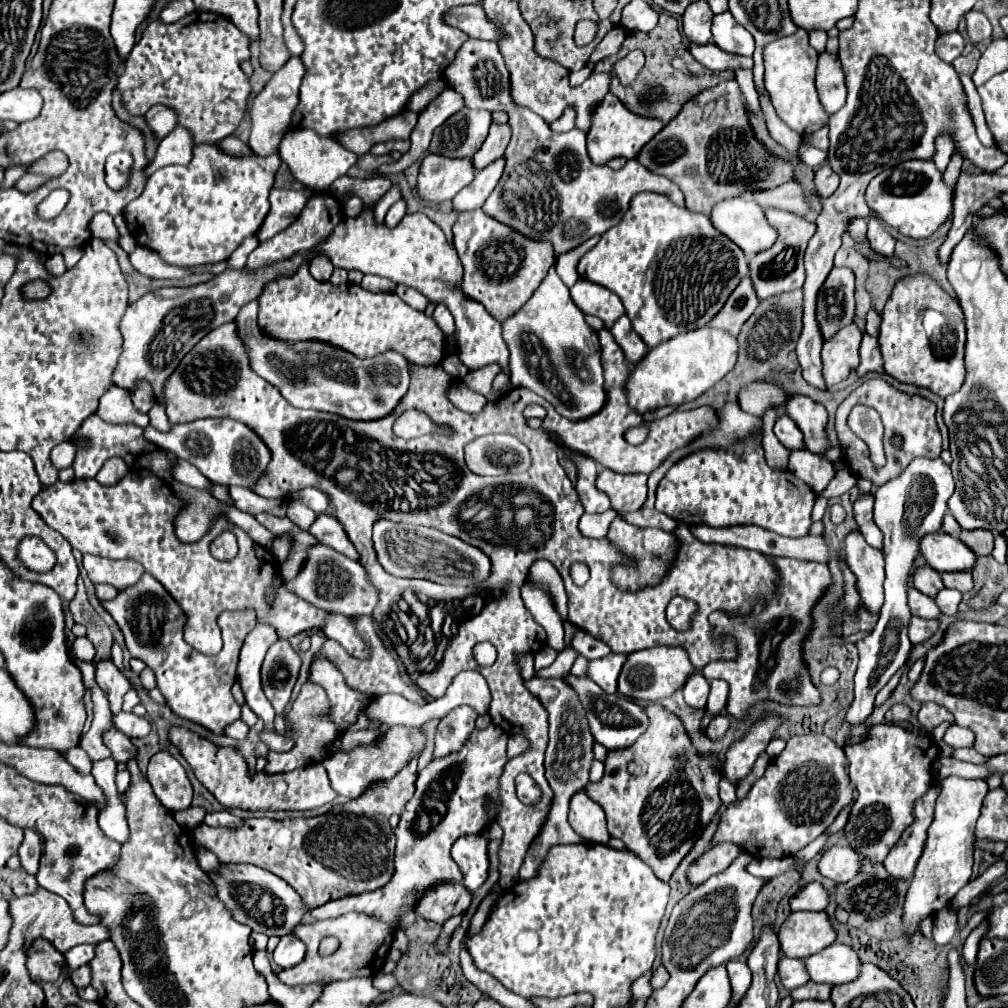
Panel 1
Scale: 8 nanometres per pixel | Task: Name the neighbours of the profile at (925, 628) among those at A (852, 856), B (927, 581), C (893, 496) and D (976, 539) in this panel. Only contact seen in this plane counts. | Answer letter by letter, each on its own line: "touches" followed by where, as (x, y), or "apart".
A: apart
B: apart
C: touches (907, 631)
D: apart

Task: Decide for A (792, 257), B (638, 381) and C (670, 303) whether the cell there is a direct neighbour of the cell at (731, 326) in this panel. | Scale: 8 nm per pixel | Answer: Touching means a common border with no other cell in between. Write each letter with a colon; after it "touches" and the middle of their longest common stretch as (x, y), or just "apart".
A: touches (753, 287)
B: touches (721, 329)
C: touches (727, 298)

